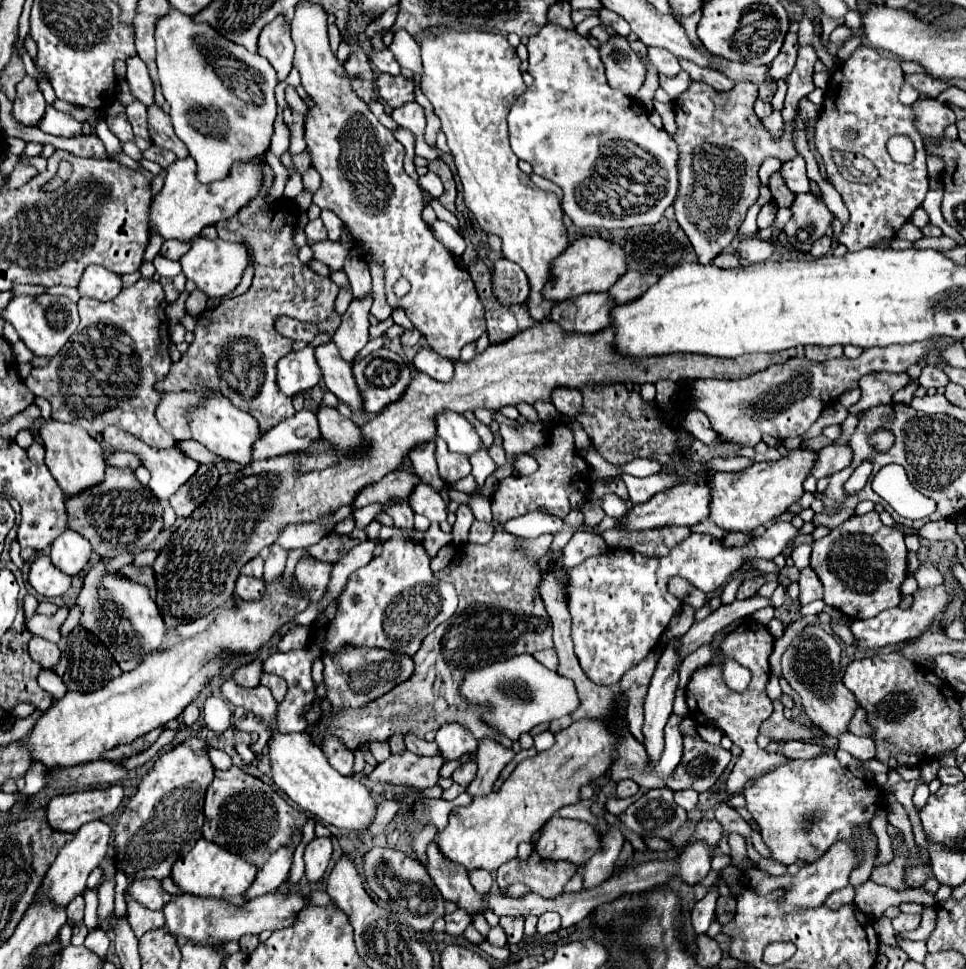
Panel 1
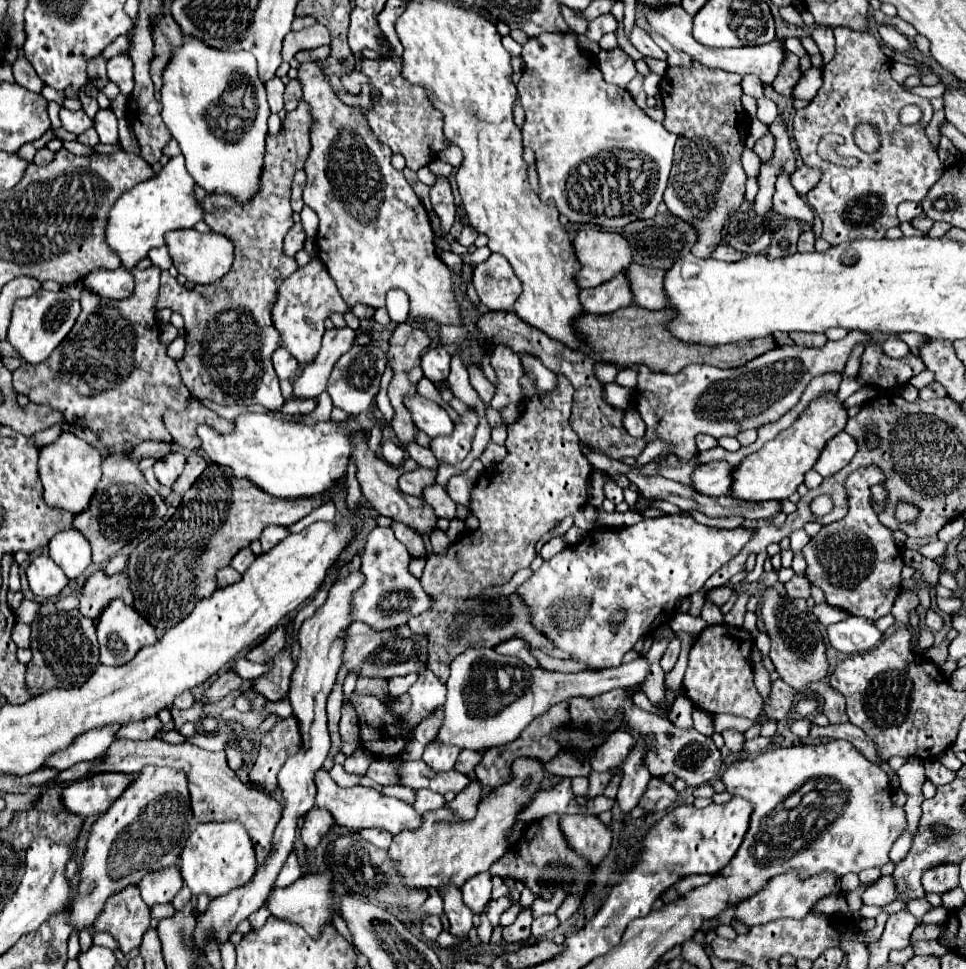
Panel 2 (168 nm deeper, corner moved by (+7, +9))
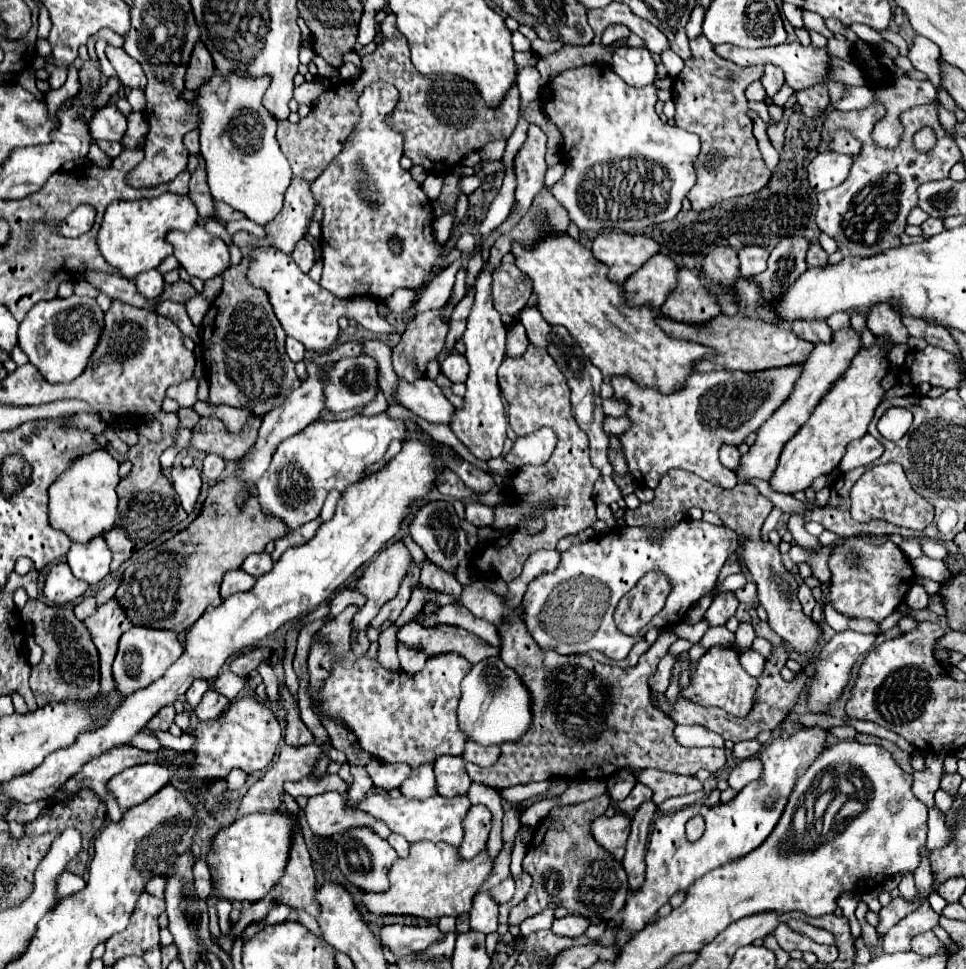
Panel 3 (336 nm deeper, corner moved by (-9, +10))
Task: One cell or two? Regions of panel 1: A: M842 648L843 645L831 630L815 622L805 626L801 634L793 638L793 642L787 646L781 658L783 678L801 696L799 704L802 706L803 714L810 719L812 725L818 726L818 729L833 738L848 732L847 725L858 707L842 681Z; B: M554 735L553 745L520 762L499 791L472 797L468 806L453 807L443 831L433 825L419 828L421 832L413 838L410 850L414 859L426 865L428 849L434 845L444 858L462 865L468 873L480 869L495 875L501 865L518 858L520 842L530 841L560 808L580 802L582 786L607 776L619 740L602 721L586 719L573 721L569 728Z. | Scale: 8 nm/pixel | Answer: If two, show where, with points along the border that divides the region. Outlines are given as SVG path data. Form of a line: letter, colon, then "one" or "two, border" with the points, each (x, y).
A: one
B: one

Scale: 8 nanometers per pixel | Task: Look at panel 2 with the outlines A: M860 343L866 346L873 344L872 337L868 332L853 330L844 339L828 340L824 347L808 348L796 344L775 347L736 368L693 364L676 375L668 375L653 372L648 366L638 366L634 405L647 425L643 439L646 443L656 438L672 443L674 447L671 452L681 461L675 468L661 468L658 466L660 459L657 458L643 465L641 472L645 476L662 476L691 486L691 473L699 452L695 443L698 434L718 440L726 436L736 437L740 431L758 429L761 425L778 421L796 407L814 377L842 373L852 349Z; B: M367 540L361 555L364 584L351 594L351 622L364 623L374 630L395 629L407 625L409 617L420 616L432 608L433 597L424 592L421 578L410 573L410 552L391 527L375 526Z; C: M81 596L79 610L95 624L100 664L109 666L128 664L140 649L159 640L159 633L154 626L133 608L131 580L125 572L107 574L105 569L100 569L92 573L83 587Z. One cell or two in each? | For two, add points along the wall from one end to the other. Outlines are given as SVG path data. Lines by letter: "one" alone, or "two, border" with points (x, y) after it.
A: one
B: one
C: two, border (132, 604), (127, 603), (120, 596), (117, 597), (102, 608), (94, 621)

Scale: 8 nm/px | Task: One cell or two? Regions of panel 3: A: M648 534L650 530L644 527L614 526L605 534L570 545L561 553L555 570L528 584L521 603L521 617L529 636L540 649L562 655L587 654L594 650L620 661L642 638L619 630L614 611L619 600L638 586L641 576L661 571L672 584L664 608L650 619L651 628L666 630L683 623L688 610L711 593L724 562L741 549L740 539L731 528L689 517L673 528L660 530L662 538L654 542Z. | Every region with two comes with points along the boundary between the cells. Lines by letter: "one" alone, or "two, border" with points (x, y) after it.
A: one

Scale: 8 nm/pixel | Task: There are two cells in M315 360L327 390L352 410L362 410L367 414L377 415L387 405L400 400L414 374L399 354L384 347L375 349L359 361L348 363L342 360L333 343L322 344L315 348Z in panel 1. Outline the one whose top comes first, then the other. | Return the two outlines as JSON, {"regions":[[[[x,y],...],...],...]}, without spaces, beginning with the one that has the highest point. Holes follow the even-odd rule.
{"regions":[[[[333,343],[317,346],[315,360],[327,390],[352,410],[361,410],[360,392],[352,373],[352,363],[342,360]]],[[[378,348],[359,361],[352,362],[352,373],[360,392],[360,407],[367,414],[379,414],[387,405],[403,397],[414,371],[401,356],[388,348]]]]}

